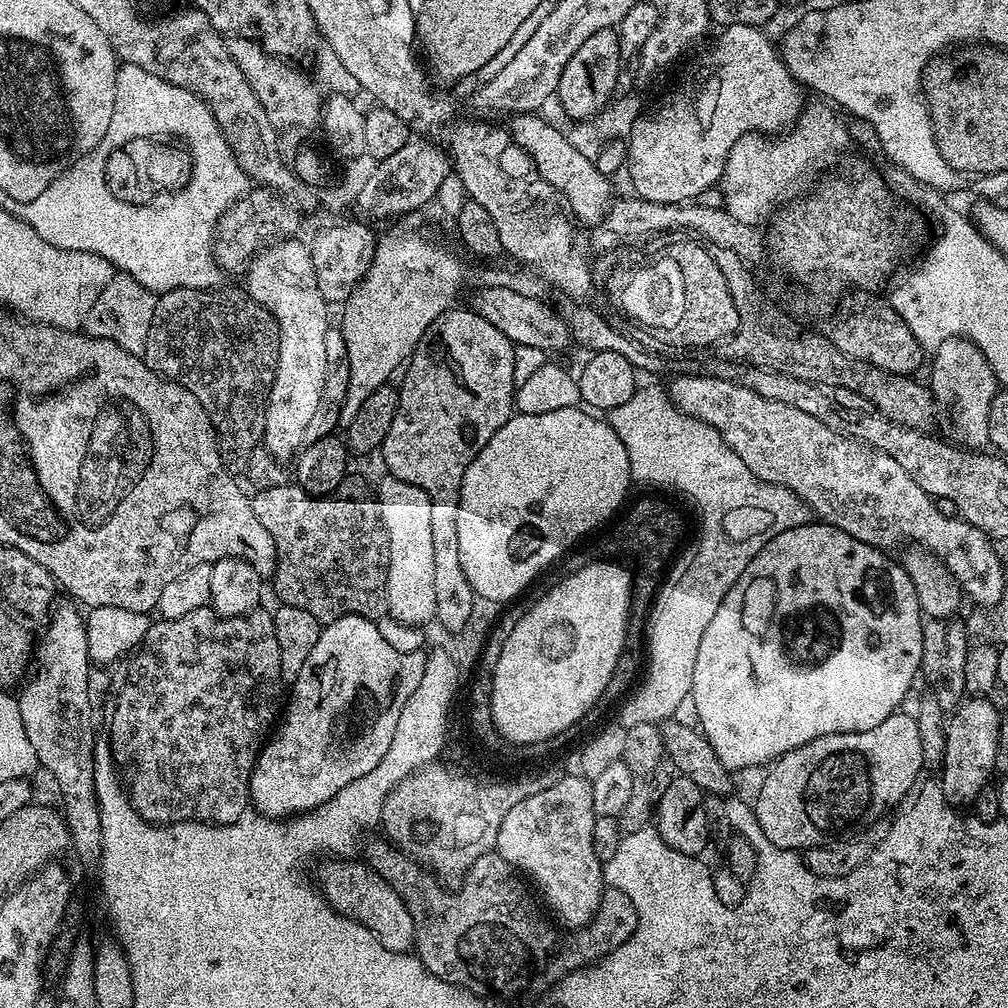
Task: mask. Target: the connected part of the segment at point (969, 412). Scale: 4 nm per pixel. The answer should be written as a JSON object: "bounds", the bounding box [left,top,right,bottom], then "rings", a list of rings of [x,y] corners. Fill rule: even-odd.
{"bounds":[930,336,998,450],"rings":[[[951,336],[942,346],[938,346],[930,356],[932,381],[930,387],[937,405],[948,411],[957,445],[968,450],[980,450],[988,444],[988,423],[990,422],[990,402],[994,402],[998,391],[998,381],[994,370],[986,362],[982,350],[972,340],[962,336]]]}

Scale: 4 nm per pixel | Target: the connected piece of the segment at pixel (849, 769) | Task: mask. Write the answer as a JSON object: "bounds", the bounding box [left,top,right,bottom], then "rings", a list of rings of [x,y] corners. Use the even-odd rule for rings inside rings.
{"bounds":[754,710,925,850],"rings":[[[897,710],[890,718],[886,718],[886,722],[878,722],[874,730],[835,732],[814,738],[779,757],[768,770],[760,784],[760,793],[754,799],[758,826],[762,826],[762,834],[766,834],[774,846],[807,850],[814,846],[824,846],[839,837],[843,833],[840,831],[850,827],[867,808],[869,821],[875,822],[887,817],[888,808],[894,807],[904,795],[907,797],[917,787],[916,779],[920,772],[925,771],[925,766],[916,718]]]}

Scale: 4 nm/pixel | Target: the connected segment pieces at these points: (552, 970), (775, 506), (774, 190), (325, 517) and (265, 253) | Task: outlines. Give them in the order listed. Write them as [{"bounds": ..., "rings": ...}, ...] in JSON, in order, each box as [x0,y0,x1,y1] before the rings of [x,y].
[{"bounds":[363,838,638,1001],"rings":[[[384,838],[379,839],[363,845],[368,855],[366,863],[391,884],[402,902],[406,902],[406,910],[410,910],[410,918],[414,918],[415,955],[420,957],[430,974],[465,988],[485,1001],[516,1000],[519,996],[539,997],[571,972],[587,969],[603,956],[609,956],[614,949],[628,941],[638,926],[638,910],[634,902],[630,902],[630,898],[626,898],[626,894],[617,888],[605,887],[600,909],[586,927],[565,930],[553,923],[547,915],[544,917],[540,913],[541,905],[532,901],[531,894],[524,889],[525,881],[495,851],[488,852],[478,858],[478,862],[471,864],[459,881],[460,892],[452,893],[447,892],[444,889],[447,887],[411,856],[405,856],[395,844]]]},{"bounds":[606,387,810,729],"rings":[[[641,387],[628,402],[609,411],[606,419],[618,438],[622,438],[622,446],[626,446],[633,481],[641,480],[644,484],[673,488],[674,491],[689,496],[700,515],[700,537],[697,538],[696,545],[686,549],[680,557],[675,557],[676,565],[669,570],[665,580],[663,577],[647,613],[648,677],[644,680],[642,690],[633,691],[623,701],[624,709],[621,710],[618,720],[627,729],[638,726],[638,722],[660,724],[674,716],[678,702],[692,691],[694,666],[702,652],[702,634],[706,634],[706,626],[710,626],[714,614],[718,614],[722,598],[726,598],[730,586],[738,582],[742,570],[746,570],[748,563],[756,556],[756,549],[770,538],[782,534],[782,530],[809,523],[810,509],[789,488],[759,480],[750,470],[750,466],[746,466],[746,462],[742,462],[742,458],[738,458],[738,454],[730,450],[730,446],[721,438],[716,428],[681,412],[663,387]]]},{"bounds":[718,98,850,226],"rings":[[[812,98],[805,103],[796,123],[779,138],[773,138],[762,132],[748,132],[747,135],[738,138],[738,142],[734,142],[734,146],[726,158],[726,166],[722,170],[718,185],[724,195],[723,209],[730,214],[730,218],[753,226],[767,225],[778,209],[787,205],[801,191],[800,179],[815,164],[820,164],[823,160],[828,160],[831,156],[846,151],[848,144],[850,145],[848,126],[843,119],[840,121],[836,115],[838,115],[837,109],[829,101],[823,98]]]},{"bounds":[251,478,390,622],"rings":[[[345,478],[327,496],[312,496],[292,482],[282,486],[274,486],[273,488],[261,488],[255,495],[251,497],[254,514],[258,514],[258,522],[262,522],[262,526],[266,526],[266,530],[270,530],[270,538],[274,538],[276,573],[273,574],[270,584],[271,587],[276,587],[277,601],[280,604],[289,604],[290,606],[298,606],[302,610],[310,610],[310,614],[314,614],[314,618],[318,618],[321,622],[337,620],[340,616],[361,616],[373,622],[380,622],[388,616],[386,578],[388,577],[388,567],[390,566],[390,538],[388,537],[386,526],[380,517],[380,506],[373,489],[371,492],[360,480]]]},{"bounds":[246,238,330,462],"rings":[[[300,238],[279,240],[261,248],[248,265],[246,278],[248,278],[246,285],[248,295],[271,314],[280,331],[278,366],[268,395],[262,447],[270,450],[274,458],[288,462],[304,448],[306,426],[314,414],[314,409],[318,407],[318,398],[322,398],[322,386],[326,386],[326,334],[330,327],[328,321],[330,305],[322,298],[322,290],[318,290],[311,247],[305,241],[303,244]]]}]

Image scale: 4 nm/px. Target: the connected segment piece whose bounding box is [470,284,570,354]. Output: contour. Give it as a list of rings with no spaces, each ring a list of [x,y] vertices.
[[[496,284],[493,288],[484,288],[470,303],[471,311],[476,312],[490,326],[498,326],[502,334],[511,340],[513,345],[538,346],[546,354],[560,352],[570,344],[568,321],[563,315],[559,316],[550,305],[536,296],[527,296],[516,288],[507,288],[504,284]]]

